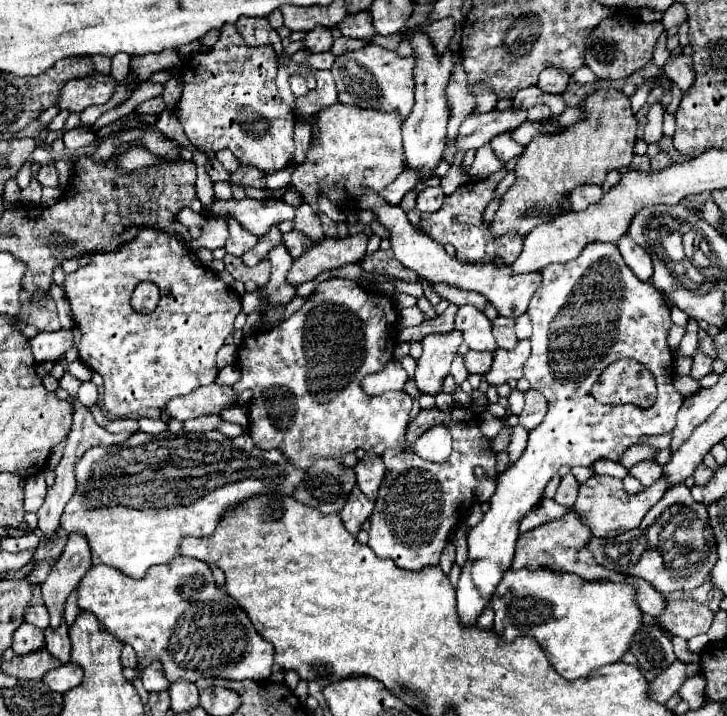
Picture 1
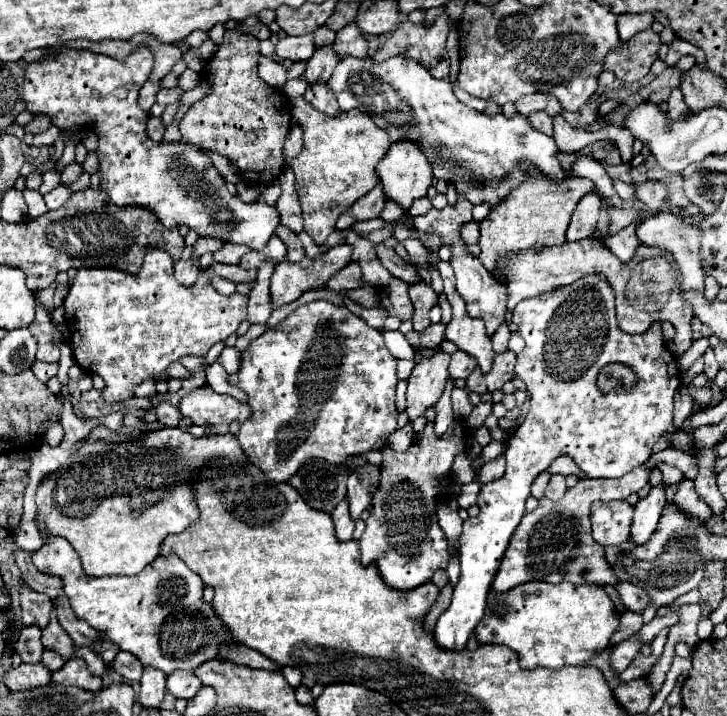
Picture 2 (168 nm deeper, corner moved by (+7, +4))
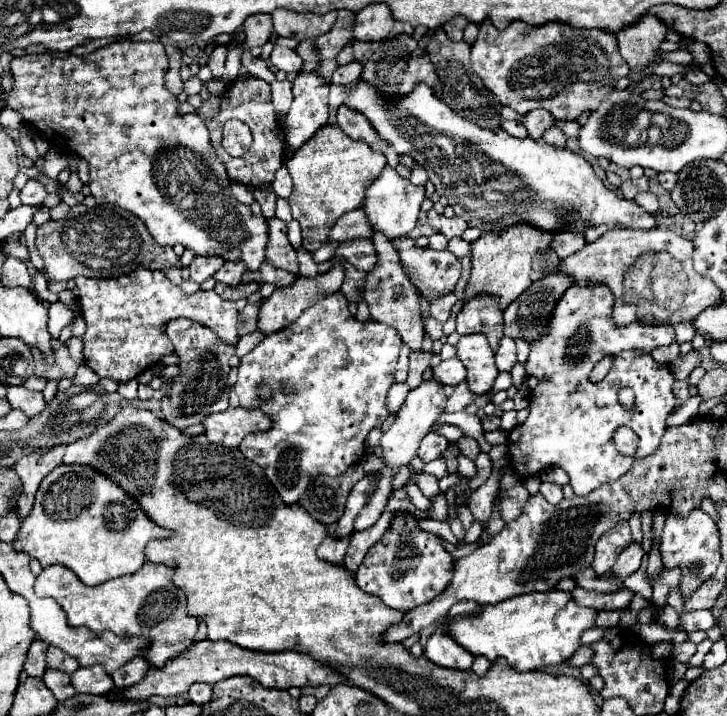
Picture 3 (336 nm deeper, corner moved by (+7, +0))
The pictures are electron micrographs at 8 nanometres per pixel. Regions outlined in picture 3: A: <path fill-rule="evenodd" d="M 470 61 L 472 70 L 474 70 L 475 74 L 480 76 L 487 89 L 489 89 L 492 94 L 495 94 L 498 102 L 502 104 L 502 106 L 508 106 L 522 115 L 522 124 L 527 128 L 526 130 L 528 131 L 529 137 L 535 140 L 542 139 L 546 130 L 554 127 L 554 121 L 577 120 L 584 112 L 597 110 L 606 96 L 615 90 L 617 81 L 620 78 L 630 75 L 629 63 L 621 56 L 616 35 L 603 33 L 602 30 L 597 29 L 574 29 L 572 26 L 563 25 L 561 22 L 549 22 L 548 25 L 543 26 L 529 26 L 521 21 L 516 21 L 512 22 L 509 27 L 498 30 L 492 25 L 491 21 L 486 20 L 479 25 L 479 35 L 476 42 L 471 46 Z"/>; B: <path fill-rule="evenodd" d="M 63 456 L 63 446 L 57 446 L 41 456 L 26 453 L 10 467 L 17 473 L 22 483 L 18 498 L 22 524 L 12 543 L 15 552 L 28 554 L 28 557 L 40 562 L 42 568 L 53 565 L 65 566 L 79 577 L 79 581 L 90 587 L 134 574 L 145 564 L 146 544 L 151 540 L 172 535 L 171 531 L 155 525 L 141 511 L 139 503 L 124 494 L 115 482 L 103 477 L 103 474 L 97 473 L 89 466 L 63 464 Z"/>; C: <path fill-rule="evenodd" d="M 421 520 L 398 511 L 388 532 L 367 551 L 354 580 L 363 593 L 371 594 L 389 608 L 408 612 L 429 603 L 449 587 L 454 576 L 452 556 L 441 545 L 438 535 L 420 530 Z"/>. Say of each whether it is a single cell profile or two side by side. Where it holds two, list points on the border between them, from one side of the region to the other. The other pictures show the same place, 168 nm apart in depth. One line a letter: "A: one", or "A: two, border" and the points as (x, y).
A: two, border (522, 115), (534, 109), (542, 108), (554, 120)
B: two, border (61, 463), (40, 481), (31, 509), (22, 519)
C: one

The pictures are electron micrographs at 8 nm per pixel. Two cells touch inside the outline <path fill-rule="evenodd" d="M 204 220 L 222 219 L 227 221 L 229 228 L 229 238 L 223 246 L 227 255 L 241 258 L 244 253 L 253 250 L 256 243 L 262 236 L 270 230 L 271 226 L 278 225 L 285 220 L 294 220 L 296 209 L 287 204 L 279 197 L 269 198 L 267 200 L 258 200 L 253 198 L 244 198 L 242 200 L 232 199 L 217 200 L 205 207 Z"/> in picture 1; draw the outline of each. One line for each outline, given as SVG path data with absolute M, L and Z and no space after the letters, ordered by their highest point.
M233 197L230 200L215 199L212 204L205 207L205 210L204 220L222 219L224 221L229 221L229 219L233 219L233 221L238 222L239 226L243 226L245 230L254 234L258 239L265 236L274 224L278 225L285 220L294 220L296 214L296 209L288 205L287 202L284 202L284 200L279 197L269 198L267 200L253 198L236 200Z
M229 219L227 224L229 228L229 238L223 246L227 255L241 258L244 253L254 249L256 243L259 242L259 239L256 238L254 234L245 230L243 226L239 226L238 222L233 221L233 219Z

